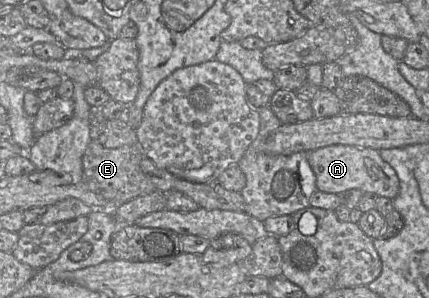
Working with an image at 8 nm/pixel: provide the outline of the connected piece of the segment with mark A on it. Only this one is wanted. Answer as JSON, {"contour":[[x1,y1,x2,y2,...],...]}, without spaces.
{"contour":[[336,144,307,152,307,160,316,176,317,190,340,194,349,189,394,199,400,190,395,170,380,155,379,150]]}

